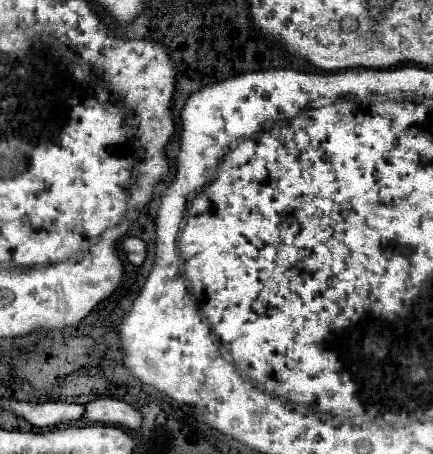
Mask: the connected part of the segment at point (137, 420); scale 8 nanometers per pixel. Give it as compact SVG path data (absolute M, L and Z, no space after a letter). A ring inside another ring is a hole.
M99 398L99 400L93 400L93 402L85 404L83 420L135 430L141 424L141 414L133 406L129 406L121 400Z

